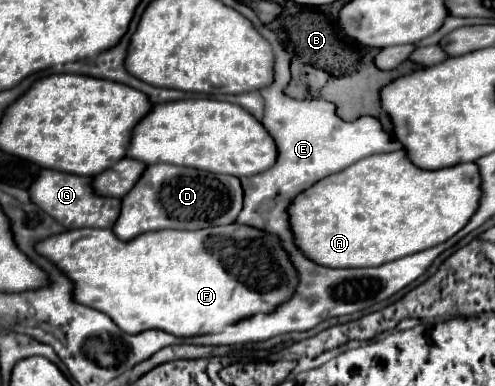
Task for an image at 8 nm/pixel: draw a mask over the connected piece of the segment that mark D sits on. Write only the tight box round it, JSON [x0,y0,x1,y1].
[112,163,242,241]

